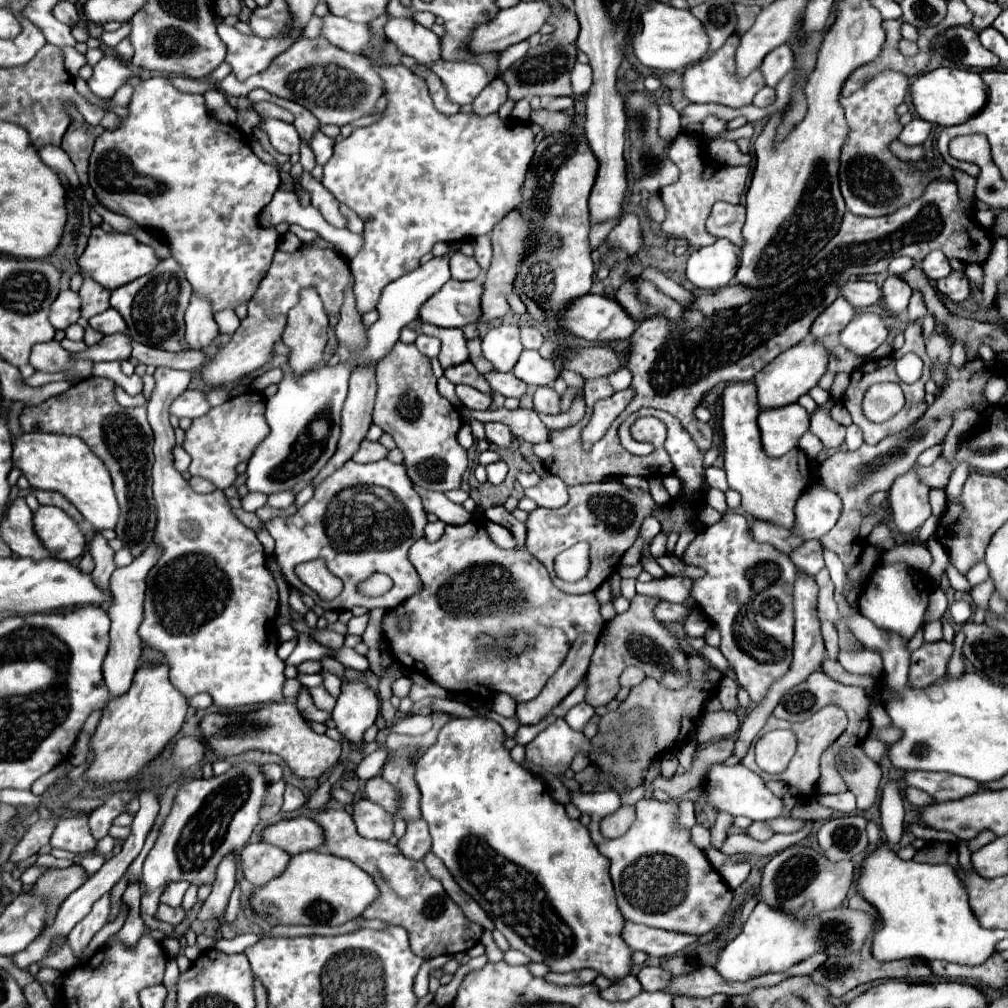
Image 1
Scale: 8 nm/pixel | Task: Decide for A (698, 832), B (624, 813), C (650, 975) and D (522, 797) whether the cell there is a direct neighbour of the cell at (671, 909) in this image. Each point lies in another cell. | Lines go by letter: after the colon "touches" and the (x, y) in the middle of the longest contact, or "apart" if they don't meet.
A: touches (693, 843)
B: touches (628, 828)
C: apart
D: touches (612, 882)

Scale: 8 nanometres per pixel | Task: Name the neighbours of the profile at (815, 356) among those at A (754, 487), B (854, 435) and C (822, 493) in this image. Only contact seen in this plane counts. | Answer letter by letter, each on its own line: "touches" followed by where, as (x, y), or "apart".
A: touches (755, 395)
B: apart
C: apart

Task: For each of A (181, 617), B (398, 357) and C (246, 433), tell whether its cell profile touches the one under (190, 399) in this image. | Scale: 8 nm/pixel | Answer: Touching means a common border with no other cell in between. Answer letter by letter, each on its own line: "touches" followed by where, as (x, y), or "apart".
A: touches (176, 398)
B: apart
C: touches (203, 415)

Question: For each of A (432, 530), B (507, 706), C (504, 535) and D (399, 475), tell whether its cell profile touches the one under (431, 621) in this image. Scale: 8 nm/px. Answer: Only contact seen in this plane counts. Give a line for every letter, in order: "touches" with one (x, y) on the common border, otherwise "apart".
A: touches (437, 539)
B: touches (508, 695)
C: touches (494, 540)
D: touches (417, 574)

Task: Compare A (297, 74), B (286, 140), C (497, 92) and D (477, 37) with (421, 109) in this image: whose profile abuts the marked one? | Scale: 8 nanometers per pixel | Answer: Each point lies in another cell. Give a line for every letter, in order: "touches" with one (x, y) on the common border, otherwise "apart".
A: touches (380, 76)
B: apart
C: touches (484, 115)
D: apart

